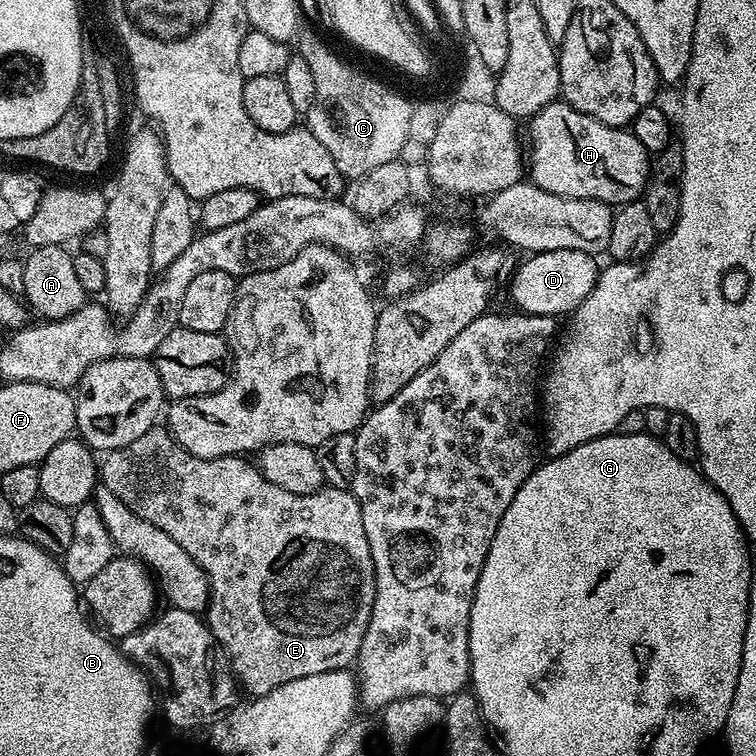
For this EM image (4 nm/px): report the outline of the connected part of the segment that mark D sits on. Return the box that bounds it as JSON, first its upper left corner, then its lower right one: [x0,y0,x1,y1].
[508,250,600,317]

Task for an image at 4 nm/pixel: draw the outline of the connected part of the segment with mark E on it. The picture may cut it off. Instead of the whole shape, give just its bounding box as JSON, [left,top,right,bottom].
[98,426,376,697]

